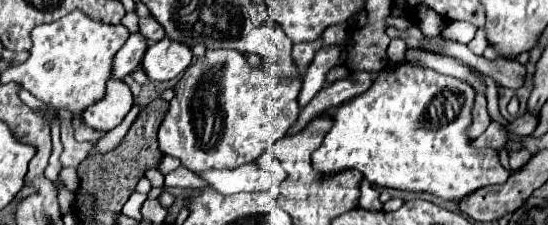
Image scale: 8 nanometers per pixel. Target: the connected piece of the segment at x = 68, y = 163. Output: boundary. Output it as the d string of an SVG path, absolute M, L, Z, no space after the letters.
M59 111L59 117L63 119L63 125L61 125L61 141L63 141L63 153L59 157L61 165L65 167L79 167L79 163L91 153L91 149L95 147L95 143L91 141L85 141L85 143L79 143L73 139L73 133L71 133L71 113L67 111Z

